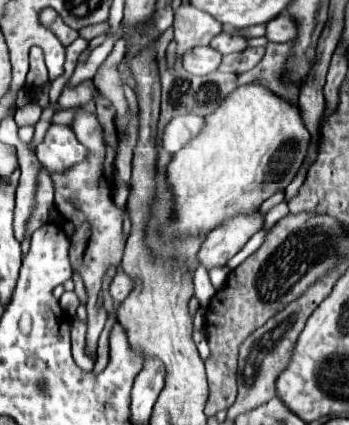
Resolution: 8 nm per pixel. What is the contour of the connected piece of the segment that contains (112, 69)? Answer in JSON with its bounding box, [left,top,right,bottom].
[93,38,127,132]

